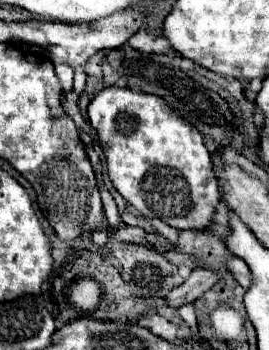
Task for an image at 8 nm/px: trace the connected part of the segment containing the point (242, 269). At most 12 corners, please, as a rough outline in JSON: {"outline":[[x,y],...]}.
{"outline":[[242,258],[228,262],[228,272],[240,282],[250,288],[252,274]]}

